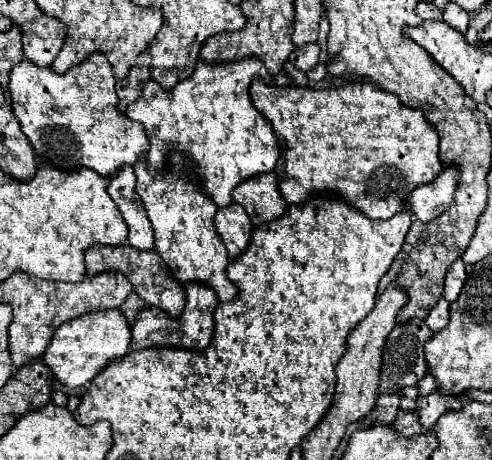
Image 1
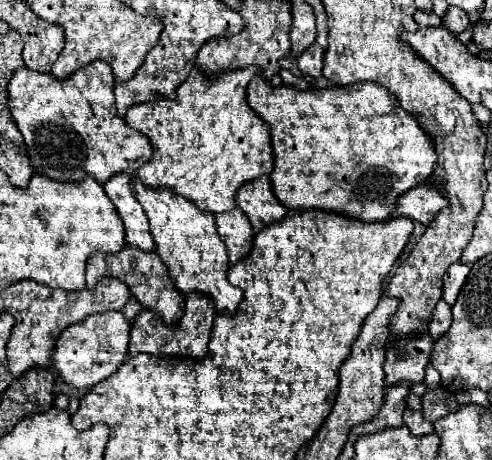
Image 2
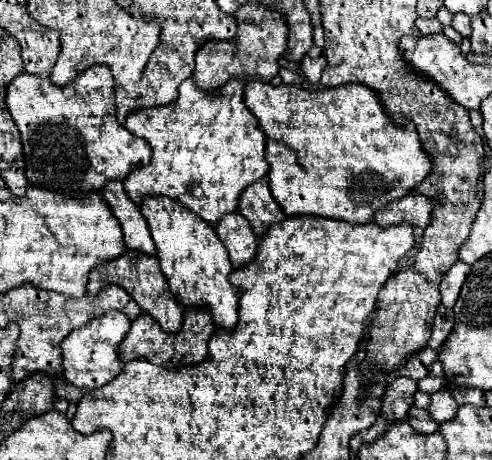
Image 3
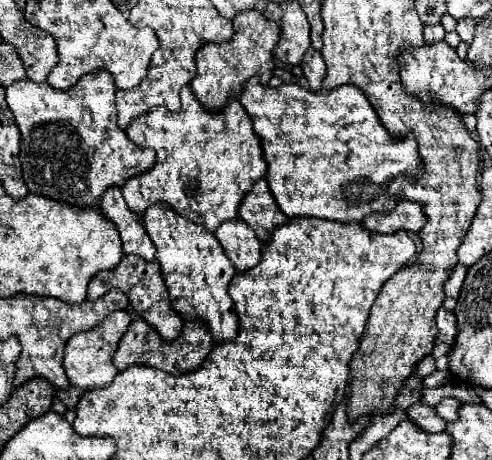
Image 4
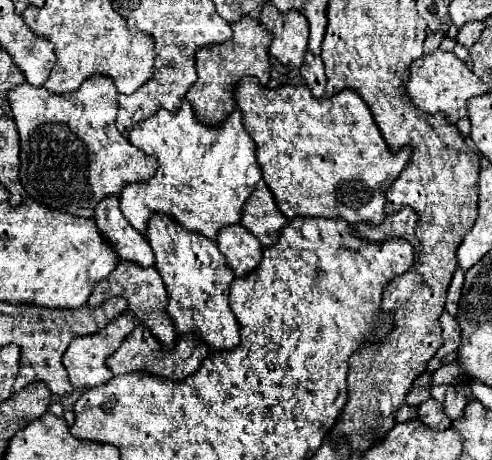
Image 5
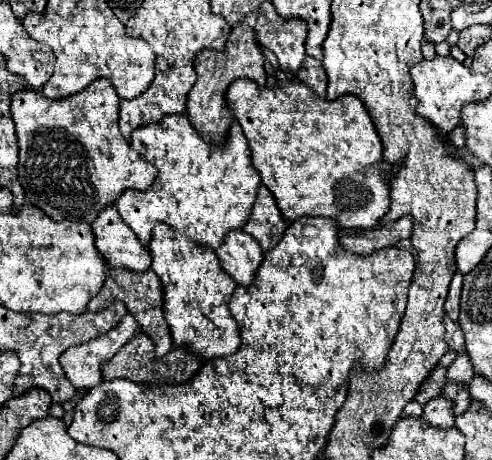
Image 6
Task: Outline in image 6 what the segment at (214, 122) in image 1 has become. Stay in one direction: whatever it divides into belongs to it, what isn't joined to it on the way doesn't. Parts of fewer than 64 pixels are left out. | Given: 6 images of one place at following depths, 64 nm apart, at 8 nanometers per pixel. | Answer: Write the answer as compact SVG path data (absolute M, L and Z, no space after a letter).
M168 114L158 124L136 128L132 132L132 148L156 166L158 174L146 192L124 192L116 202L116 210L144 246L150 244L150 234L158 222L172 226L198 246L212 250L224 242L230 230L246 224L260 186L260 174L252 168L250 150L238 122L232 124L228 142L212 148L212 144L198 136L186 114Z

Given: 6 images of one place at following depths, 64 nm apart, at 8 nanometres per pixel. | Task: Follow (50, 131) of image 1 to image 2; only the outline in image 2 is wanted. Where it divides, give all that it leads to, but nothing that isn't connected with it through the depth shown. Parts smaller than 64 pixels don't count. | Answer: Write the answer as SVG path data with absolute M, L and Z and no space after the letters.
M102 60L88 64L86 70L82 68L66 80L56 80L52 74L32 72L24 66L14 72L8 84L8 106L18 130L24 136L34 174L54 178L56 182L82 182L86 176L92 176L94 180L104 184L120 172L138 170L148 162L148 156L152 156L150 140L116 116L114 76L110 64L104 64Z

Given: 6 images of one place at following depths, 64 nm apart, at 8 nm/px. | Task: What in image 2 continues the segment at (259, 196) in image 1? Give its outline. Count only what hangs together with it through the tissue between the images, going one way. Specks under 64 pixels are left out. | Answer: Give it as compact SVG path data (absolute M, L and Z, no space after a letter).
M260 176L258 180L244 184L236 194L236 204L248 216L254 232L260 232L268 224L282 220L288 212L274 196L270 176Z

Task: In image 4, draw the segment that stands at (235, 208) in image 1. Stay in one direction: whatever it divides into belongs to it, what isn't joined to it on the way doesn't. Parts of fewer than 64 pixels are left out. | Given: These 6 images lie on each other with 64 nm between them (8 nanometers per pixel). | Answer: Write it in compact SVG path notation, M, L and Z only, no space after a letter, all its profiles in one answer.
M234 218L234 220L224 222L214 232L214 236L218 238L226 256L232 260L236 272L246 272L260 262L262 244L254 236L252 228L248 228L248 224L244 224L244 220Z

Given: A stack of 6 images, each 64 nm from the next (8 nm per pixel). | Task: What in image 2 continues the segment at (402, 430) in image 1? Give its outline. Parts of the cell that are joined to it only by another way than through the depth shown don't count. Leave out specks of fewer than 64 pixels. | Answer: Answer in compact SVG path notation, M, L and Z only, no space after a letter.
M406 408L406 412L404 412L404 424L410 428L410 432L412 434L416 434L416 436L424 436L424 434L432 434L434 432L434 428L432 428L432 424L428 422L428 420L424 420L424 414L418 410L410 410L410 408Z

